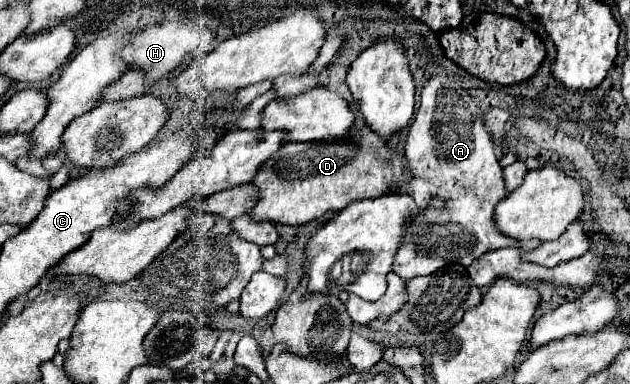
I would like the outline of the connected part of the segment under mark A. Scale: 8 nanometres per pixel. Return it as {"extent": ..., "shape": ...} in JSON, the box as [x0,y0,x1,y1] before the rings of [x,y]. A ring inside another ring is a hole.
{"extent":[391,76,517,280],"shape":[[[435,76],[429,78],[427,86],[421,94],[421,106],[415,116],[415,122],[409,128],[407,144],[405,144],[405,160],[407,168],[411,170],[413,178],[401,186],[393,186],[393,192],[405,192],[413,196],[413,200],[423,208],[423,214],[411,216],[409,224],[403,232],[401,244],[397,248],[395,260],[391,270],[403,278],[411,280],[415,276],[429,276],[437,270],[441,270],[447,264],[463,264],[469,266],[473,260],[477,260],[481,254],[505,248],[505,246],[517,246],[517,240],[509,240],[507,236],[501,236],[493,224],[493,208],[499,200],[505,198],[505,180],[503,180],[503,168],[499,166],[499,160],[493,150],[491,136],[479,118],[479,110],[467,90],[463,90],[455,80],[447,76]],[[429,198],[439,198],[443,202],[441,208],[427,208]]]}

